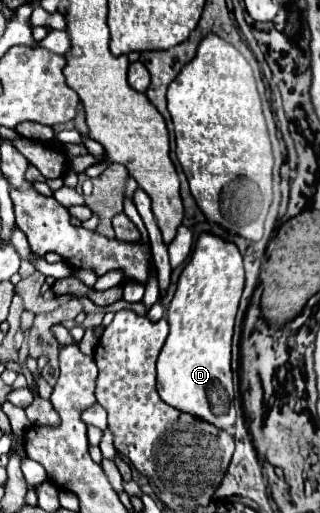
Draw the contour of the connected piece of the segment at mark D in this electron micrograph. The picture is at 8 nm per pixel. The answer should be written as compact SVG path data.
M200 233L196 239L192 259L184 267L176 293L170 301L166 319L170 323L170 335L160 351L158 357L158 393L160 397L180 409L188 411L200 419L206 419L220 429L230 429L236 421L234 409L234 387L232 387L232 371L230 371L230 347L232 347L232 333L234 333L234 317L238 311L238 303L244 289L244 267L242 255L238 247L218 235Z

